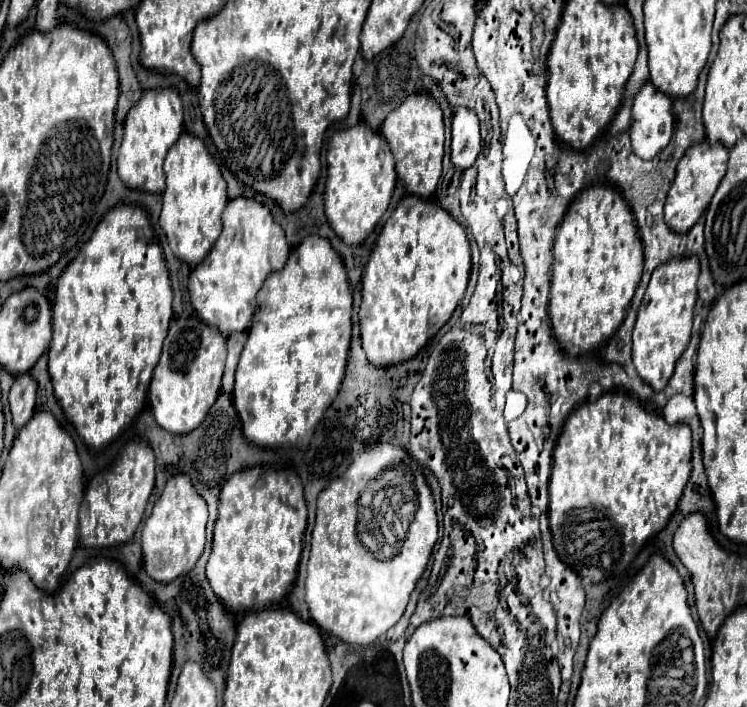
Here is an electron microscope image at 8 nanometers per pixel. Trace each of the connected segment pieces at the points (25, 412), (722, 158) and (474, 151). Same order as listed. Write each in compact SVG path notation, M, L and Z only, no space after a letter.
M30 372L18 374L14 380L14 386L10 390L8 402L10 402L10 412L14 426L20 430L34 414L34 402L36 402L36 380L32 378Z
M708 140L696 142L688 148L688 152L680 158L676 166L676 178L668 190L668 198L664 204L664 220L672 226L676 232L688 232L700 214L706 210L708 202L712 200L712 194L716 192L716 186L720 184L728 164L728 148L720 142L710 144Z
M456 108L452 118L452 164L466 170L480 152L480 122L468 108Z

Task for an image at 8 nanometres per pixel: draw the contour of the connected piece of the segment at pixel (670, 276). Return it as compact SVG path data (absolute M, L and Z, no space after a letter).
M696 256L672 258L660 264L650 278L644 300L638 310L638 318L632 332L632 360L638 376L654 390L666 386L672 376L674 364L688 346L692 316L696 304L696 280L700 274L700 262Z

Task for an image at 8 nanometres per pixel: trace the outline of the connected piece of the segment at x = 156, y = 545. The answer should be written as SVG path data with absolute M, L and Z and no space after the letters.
M176 474L166 482L164 492L156 500L150 518L142 530L142 552L144 552L144 568L148 576L158 582L172 582L180 574L188 572L200 558L204 550L208 522L208 504L192 486L188 474Z

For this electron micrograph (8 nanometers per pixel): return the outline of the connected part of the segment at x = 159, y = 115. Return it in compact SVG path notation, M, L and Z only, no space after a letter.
M176 88L144 90L142 98L126 116L124 136L118 154L118 174L130 188L142 188L146 192L164 190L162 162L168 148L178 140L182 132L182 102Z

